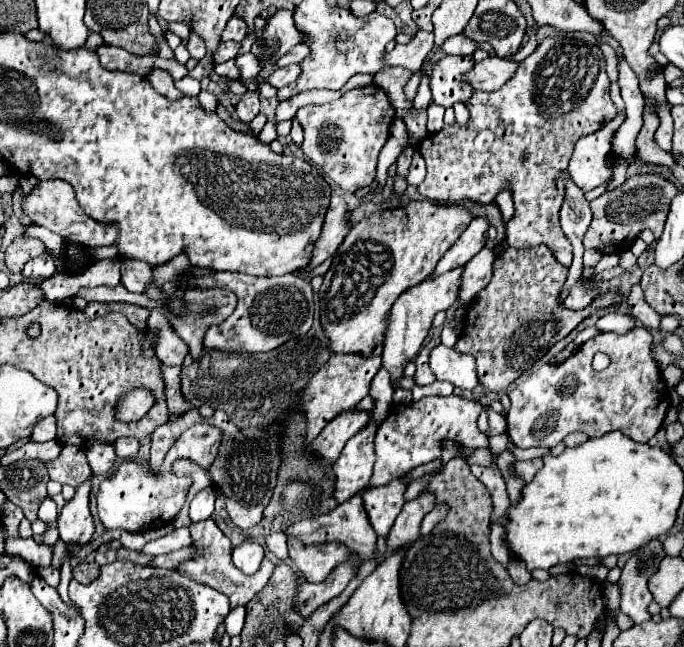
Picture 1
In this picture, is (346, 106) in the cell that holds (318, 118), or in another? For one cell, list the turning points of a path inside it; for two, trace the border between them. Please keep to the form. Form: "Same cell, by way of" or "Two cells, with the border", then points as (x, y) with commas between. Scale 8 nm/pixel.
Same cell, by way of (334, 114)

